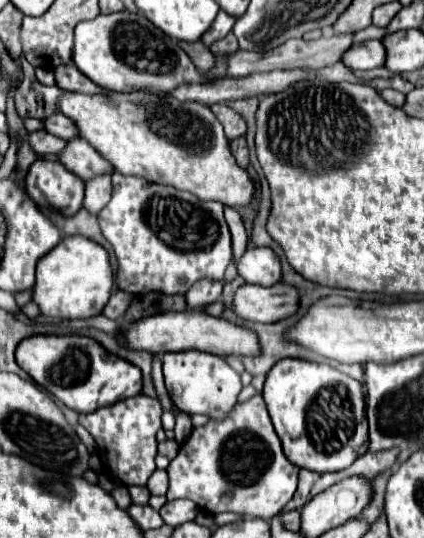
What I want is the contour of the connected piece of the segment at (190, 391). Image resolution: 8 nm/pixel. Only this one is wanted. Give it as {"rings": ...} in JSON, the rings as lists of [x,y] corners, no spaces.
{"rings":[[[195,349],[181,353],[165,353],[163,373],[165,373],[165,387],[173,403],[189,415],[203,413],[209,415],[211,419],[223,419],[235,407],[237,395],[241,391],[239,373],[231,369],[223,357]]]}

